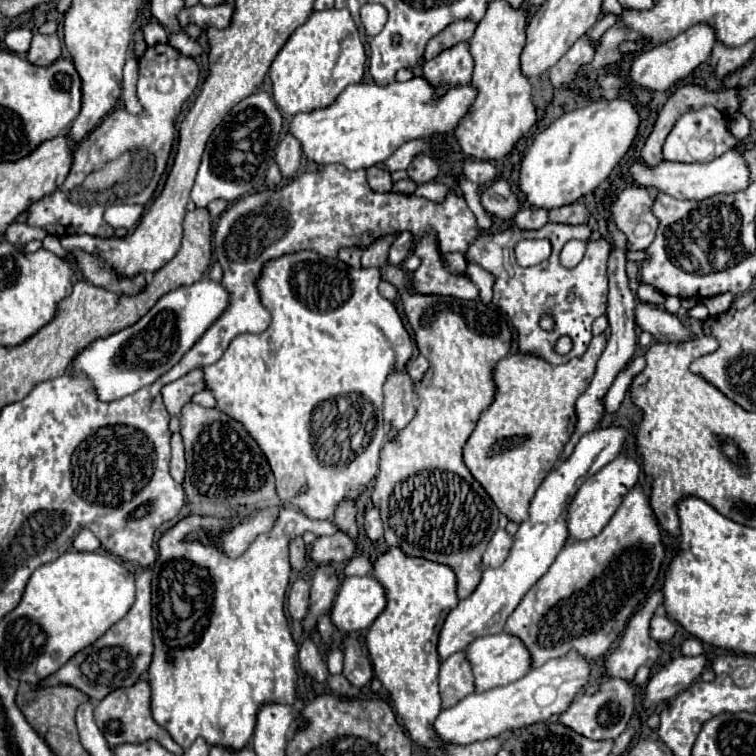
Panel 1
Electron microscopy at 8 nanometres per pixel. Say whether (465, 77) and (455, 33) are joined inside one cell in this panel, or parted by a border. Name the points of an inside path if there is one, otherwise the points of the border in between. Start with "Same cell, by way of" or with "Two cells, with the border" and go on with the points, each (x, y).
Two cells, with the border (423, 61), (437, 57), (442, 50), (453, 47), (457, 43), (469, 42)

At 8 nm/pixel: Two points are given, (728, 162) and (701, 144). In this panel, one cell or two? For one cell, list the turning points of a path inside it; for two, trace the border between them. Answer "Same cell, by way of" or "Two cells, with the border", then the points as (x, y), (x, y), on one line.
Two cells, with the border (664, 160), (688, 164), (708, 163), (709, 161), (713, 161), (713, 159), (720, 157), (723, 153), (733, 150), (736, 147), (739, 147)

